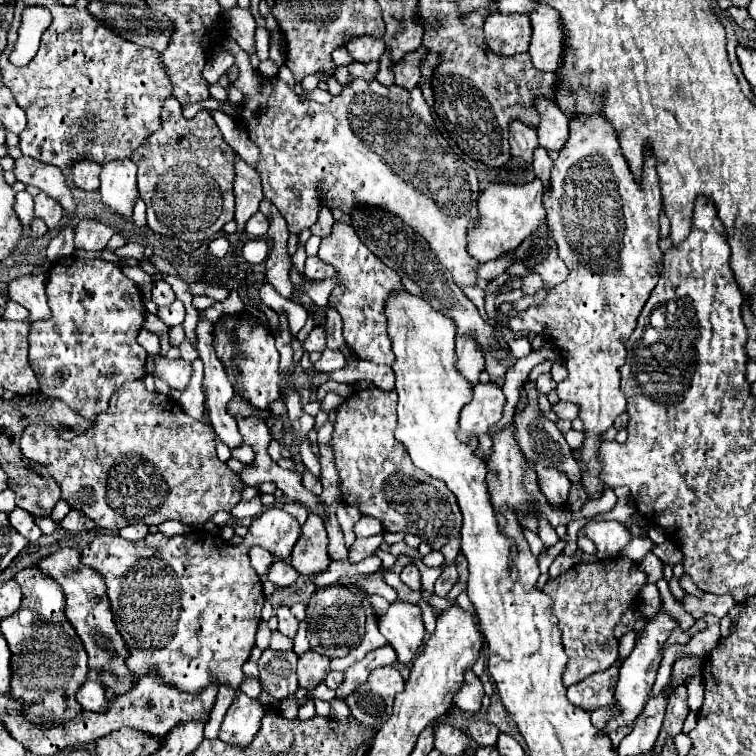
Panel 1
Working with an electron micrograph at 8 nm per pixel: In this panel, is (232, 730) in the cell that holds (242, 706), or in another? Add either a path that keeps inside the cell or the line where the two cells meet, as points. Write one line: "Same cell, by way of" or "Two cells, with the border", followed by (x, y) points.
Same cell, by way of (240, 718)

